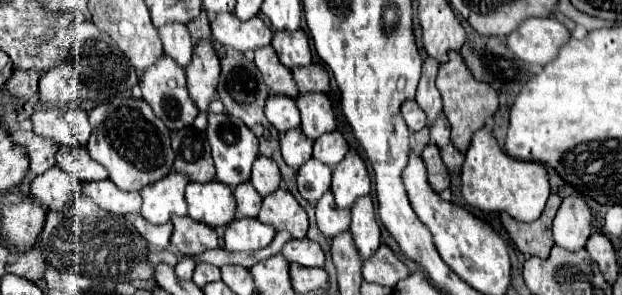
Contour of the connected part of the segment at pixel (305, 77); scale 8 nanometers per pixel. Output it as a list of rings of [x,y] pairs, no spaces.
[[[310,63],[292,71],[300,93],[308,91],[328,91],[328,71],[320,63]]]

